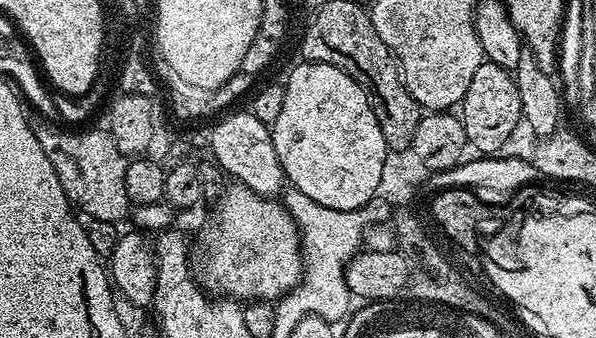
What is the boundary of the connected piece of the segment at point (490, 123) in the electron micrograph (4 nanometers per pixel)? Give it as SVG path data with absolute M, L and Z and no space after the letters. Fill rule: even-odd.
M484 60L481 67L473 74L469 83L469 91L465 91L461 102L461 120L465 127L467 144L479 155L495 155L499 149L515 133L515 128L521 125L523 113L521 98L518 94L512 70L503 69L497 63Z

